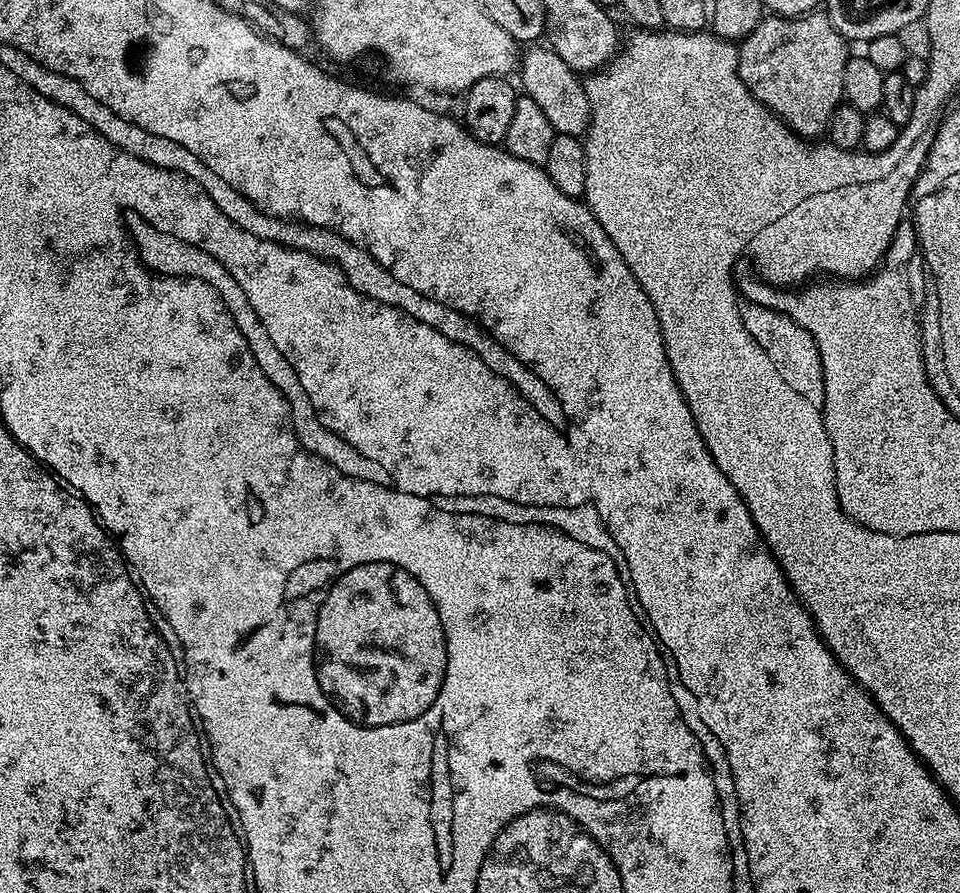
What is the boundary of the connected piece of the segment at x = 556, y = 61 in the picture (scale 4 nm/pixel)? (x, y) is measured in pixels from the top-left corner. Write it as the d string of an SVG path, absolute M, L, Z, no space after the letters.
M532 46L528 53L523 53L518 64L518 77L520 76L519 87L523 95L534 98L542 114L550 121L553 133L561 136L583 137L588 131L588 123L592 117L590 100L586 98L584 80L558 54L554 54L547 46Z

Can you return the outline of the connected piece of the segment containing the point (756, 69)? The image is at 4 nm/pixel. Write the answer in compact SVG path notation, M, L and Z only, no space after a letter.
M817 10L807 16L793 17L768 14L745 40L739 41L736 69L752 97L779 116L797 136L820 138L827 133L834 110L844 100L842 74L846 70L850 55L847 47L849 45L844 37L823 11Z

